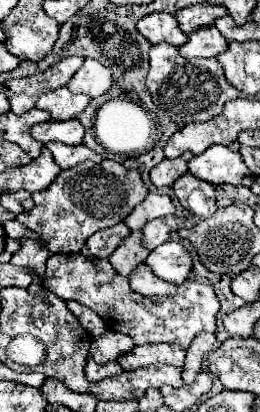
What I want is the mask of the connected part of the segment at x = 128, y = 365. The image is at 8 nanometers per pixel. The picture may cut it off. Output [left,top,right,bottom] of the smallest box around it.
[118,343,186,371]

